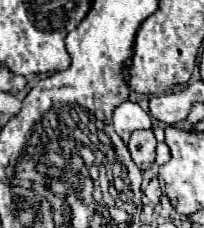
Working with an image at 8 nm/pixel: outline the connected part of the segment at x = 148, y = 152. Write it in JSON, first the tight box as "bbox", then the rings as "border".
{"bbox":[128,128,156,170],"border":[[[152,128],[136,130],[128,140],[128,148],[130,148],[134,164],[140,170],[148,170],[156,160],[156,138],[154,138]]]}

